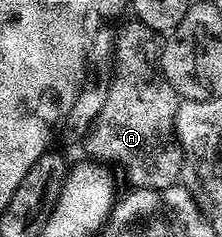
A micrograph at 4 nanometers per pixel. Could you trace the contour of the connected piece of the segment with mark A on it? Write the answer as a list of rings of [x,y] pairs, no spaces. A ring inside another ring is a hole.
[[[130,21],[122,31],[116,32],[117,36],[117,48],[113,50],[113,74],[109,80],[109,92],[107,93],[107,101],[103,101],[103,109],[100,110],[97,120],[94,121],[92,129],[90,129],[88,135],[83,140],[83,146],[90,160],[100,161],[106,165],[114,165],[118,163],[119,166],[125,170],[125,179],[130,184],[130,188],[136,189],[142,187],[143,189],[167,189],[168,187],[178,186],[181,179],[181,170],[183,169],[183,161],[185,155],[181,152],[181,143],[177,139],[177,129],[175,127],[175,117],[177,116],[177,104],[179,102],[179,96],[177,90],[169,84],[164,75],[161,74],[161,68],[159,63],[159,43],[156,43],[156,39],[159,39],[158,32],[153,31],[147,25],[138,23],[136,21]]]

